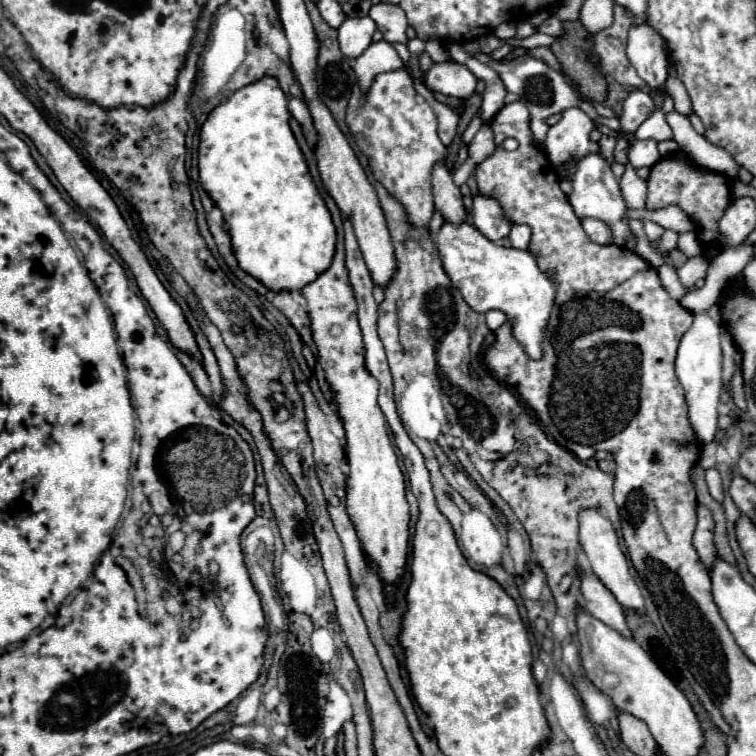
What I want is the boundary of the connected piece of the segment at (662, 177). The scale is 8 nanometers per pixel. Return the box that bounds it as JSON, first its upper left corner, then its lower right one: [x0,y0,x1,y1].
[646,155,732,251]

